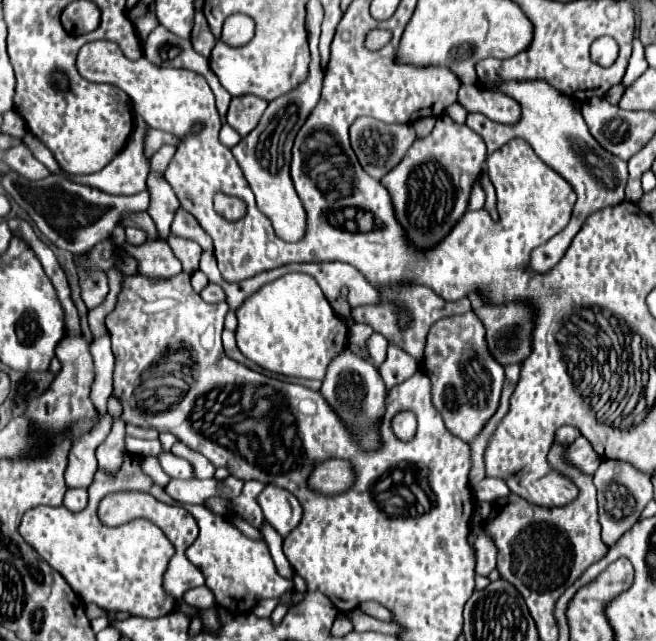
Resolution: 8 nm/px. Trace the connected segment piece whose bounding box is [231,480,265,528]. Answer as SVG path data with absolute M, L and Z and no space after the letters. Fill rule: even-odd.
M249 480L249 482L245 484L243 494L231 502L233 510L235 510L241 518L245 518L249 524L253 524L255 528L259 528L261 522L263 522L261 508L259 508L257 502L255 502L255 498L257 498L257 494L263 490L263 486L265 486L265 482Z

